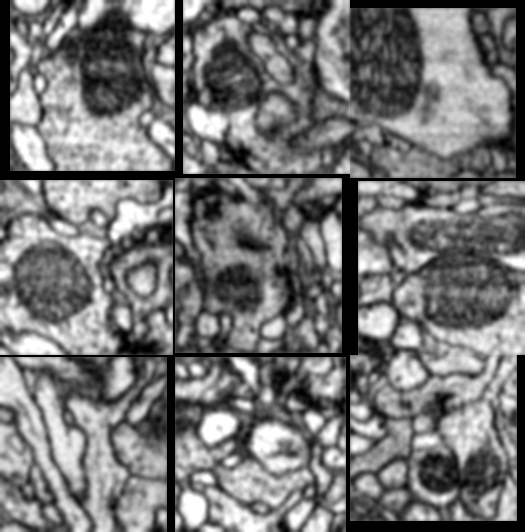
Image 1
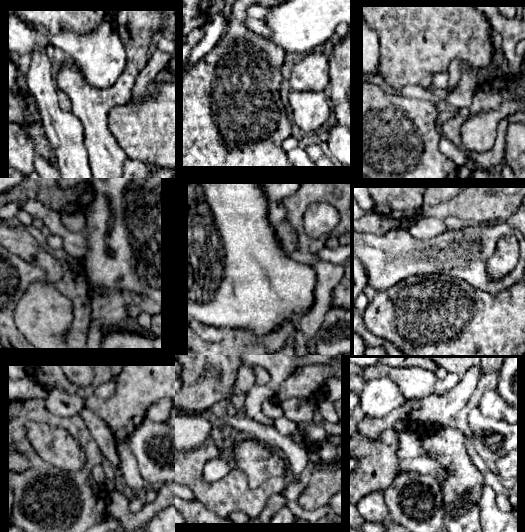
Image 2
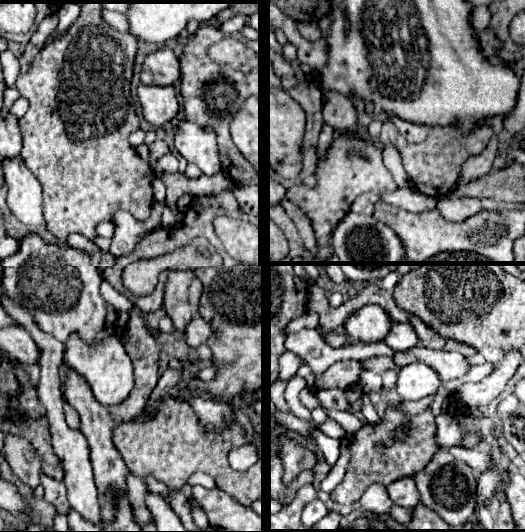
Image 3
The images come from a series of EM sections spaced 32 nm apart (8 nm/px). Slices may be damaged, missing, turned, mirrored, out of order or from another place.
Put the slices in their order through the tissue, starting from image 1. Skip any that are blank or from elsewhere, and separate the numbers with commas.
1, 2, 3

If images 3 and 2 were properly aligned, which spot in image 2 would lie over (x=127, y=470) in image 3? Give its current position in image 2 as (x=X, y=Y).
(x=121, y=151)

